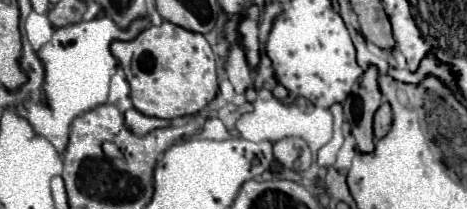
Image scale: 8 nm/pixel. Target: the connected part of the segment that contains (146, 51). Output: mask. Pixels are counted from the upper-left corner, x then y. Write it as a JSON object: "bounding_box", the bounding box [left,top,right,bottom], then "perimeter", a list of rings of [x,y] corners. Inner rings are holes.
{"bounding_box":[110,21,218,119],"perimeter":[[[170,21],[144,29],[132,41],[114,41],[110,51],[118,59],[130,83],[130,97],[134,107],[152,117],[176,119],[182,115],[196,115],[218,93],[216,55],[202,33],[190,33]]]}

